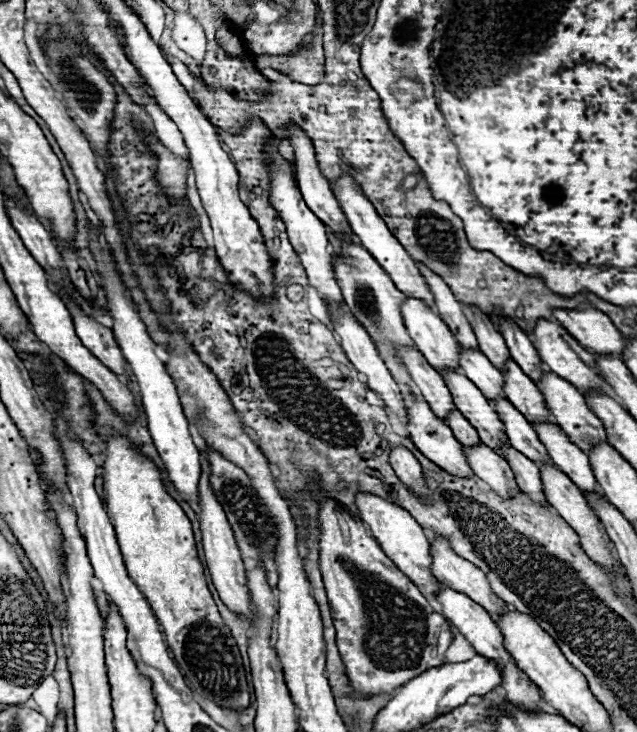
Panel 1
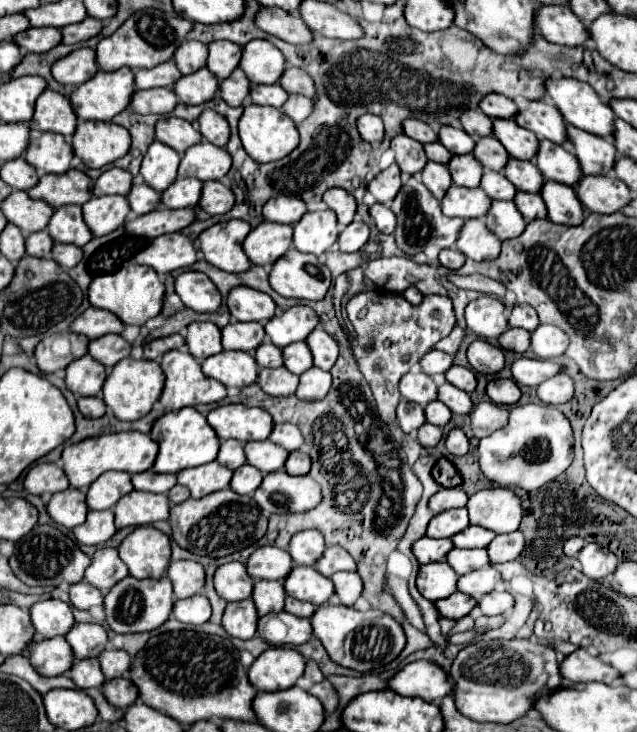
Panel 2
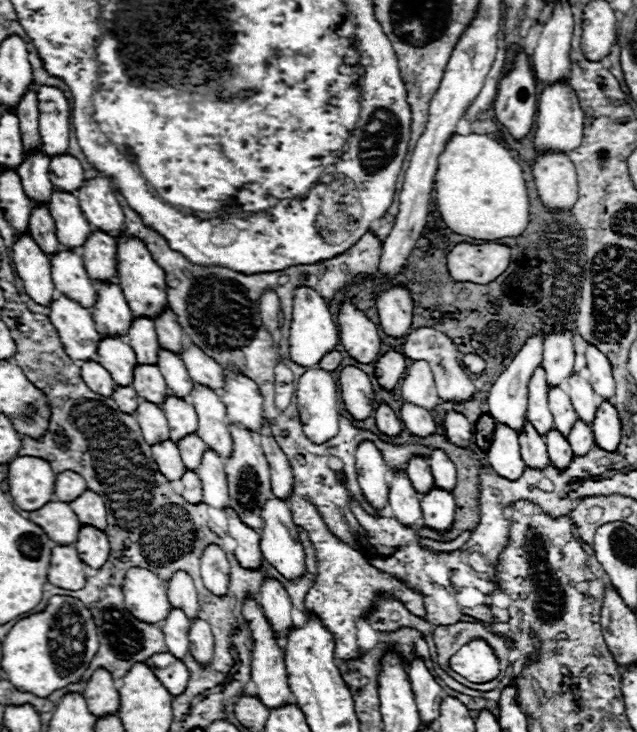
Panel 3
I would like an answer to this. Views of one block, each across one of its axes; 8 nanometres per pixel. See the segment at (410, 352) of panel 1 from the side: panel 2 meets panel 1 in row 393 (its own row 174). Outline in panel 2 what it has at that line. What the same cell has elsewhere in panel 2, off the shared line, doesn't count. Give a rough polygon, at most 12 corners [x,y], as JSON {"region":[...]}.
{"region":[[428,162],[422,184],[440,200],[452,184],[446,164]]}

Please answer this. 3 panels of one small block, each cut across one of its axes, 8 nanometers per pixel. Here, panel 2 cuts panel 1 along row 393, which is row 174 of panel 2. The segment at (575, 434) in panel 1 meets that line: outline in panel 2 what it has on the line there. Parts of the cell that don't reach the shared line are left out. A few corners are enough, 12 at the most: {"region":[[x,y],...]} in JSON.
{"region":[[538,142],[536,168],[544,180],[574,186],[582,174],[574,154]]}

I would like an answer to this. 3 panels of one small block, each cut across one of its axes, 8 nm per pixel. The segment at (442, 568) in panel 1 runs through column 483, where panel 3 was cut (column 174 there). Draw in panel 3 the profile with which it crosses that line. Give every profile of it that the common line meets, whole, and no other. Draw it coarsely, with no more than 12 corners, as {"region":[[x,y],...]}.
{"region":[[174,572],[166,582],[170,604],[194,620],[200,614],[192,576]]}

